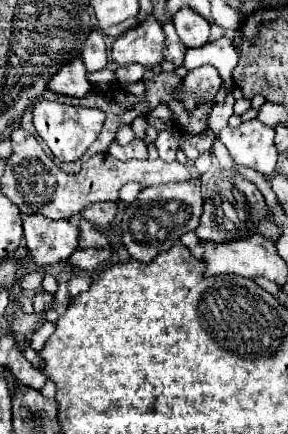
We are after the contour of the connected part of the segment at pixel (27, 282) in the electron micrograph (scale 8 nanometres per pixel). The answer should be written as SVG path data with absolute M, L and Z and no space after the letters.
M33 272L23 275L19 279L19 285L24 290L41 291L43 275L39 272Z

